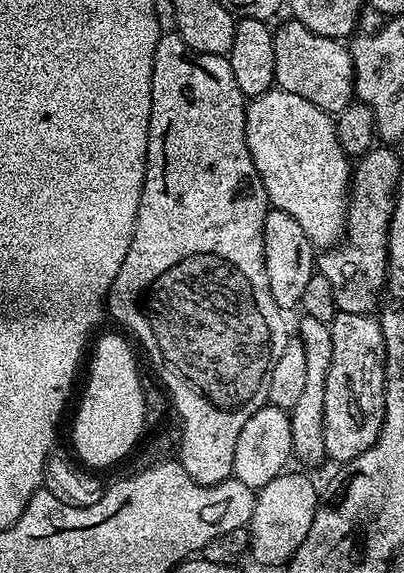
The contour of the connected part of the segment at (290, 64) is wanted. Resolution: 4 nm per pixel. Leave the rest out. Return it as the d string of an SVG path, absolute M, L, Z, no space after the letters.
M290 18L274 32L276 74L274 83L288 94L300 94L312 106L331 114L345 110L355 99L354 63L349 47L341 40L316 34L300 21Z

